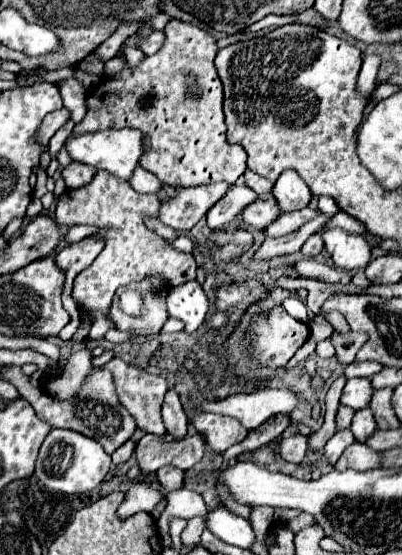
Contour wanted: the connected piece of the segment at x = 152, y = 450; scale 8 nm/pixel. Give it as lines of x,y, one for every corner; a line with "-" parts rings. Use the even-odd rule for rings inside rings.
145,434
137,448
137,464
145,474
153,474
161,466
175,466
179,470
189,470
193,468
205,454
207,446
201,434
185,436
183,440
173,440
173,442
163,442
161,436

